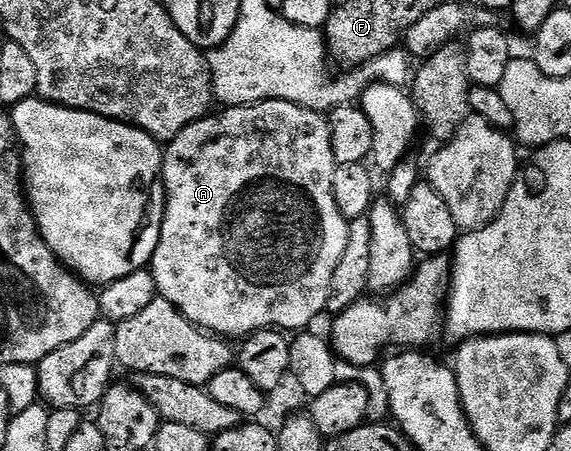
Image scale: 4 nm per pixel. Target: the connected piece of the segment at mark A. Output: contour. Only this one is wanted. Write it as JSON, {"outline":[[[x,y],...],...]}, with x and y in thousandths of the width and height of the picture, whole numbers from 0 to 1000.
{"outline":[[[469,220],[431,237],[398,237],[327,277],[320,295],[294,310],[285,335],[289,479],[278,488],[282,523],[264,585],[277,656],[299,667],[299,676],[306,676],[306,685],[313,685],[320,703],[333,707],[354,734],[382,747],[403,747],[401,743],[434,747],[471,727],[490,729],[499,738],[539,727],[534,723],[555,696],[569,690],[580,641],[580,614],[587,614],[594,570],[601,570],[601,552],[608,552],[611,488],[601,481],[601,472],[594,472],[594,455],[587,455],[587,428],[580,419],[588,373],[590,361],[580,339],[574,262],[560,246],[546,246],[515,228]]]}

